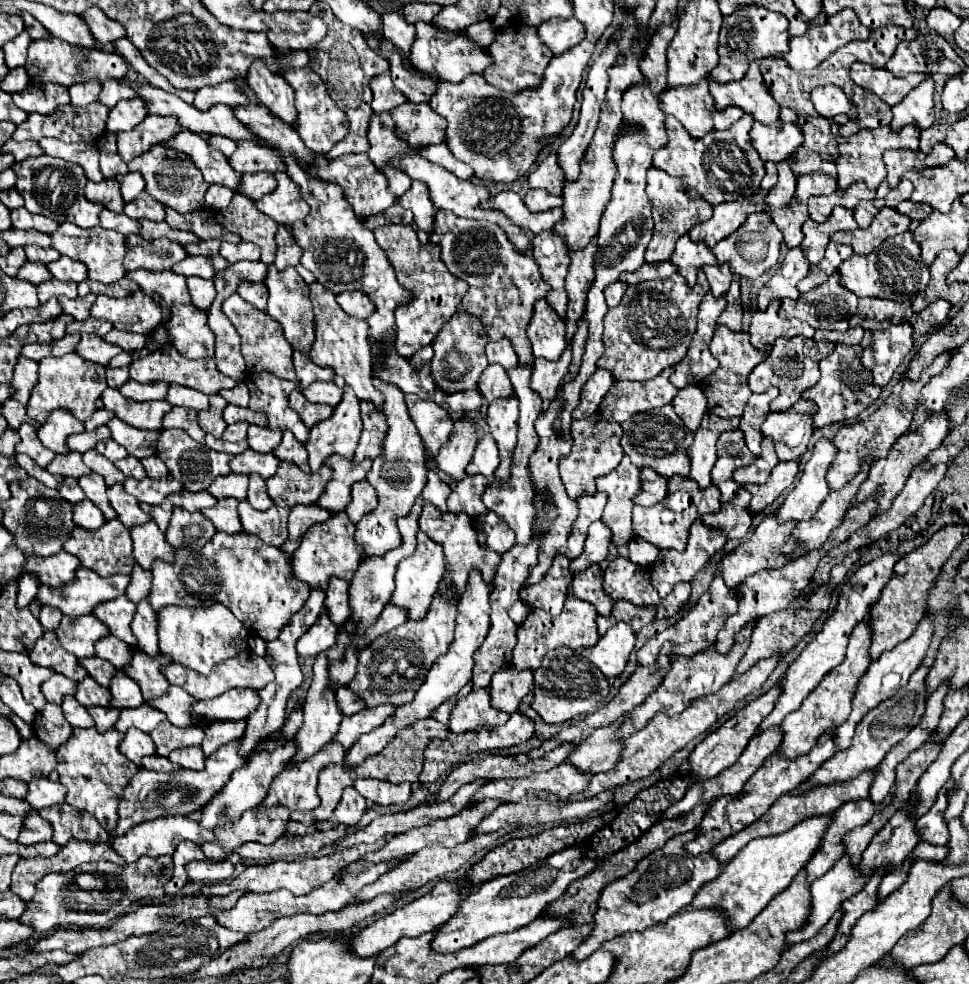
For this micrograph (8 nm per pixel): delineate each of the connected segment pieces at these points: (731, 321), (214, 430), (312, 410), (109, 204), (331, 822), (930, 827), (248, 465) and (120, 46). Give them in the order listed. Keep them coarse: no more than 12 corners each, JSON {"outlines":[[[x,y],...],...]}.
{"outlines":[[[739,279],[725,295],[727,307],[717,317],[719,325],[731,331],[741,331],[741,297]],[[209,397],[211,407],[197,413],[205,433],[221,439],[227,427],[223,409],[227,401]],[[299,389],[289,395],[289,407],[305,427],[327,419],[333,409],[309,403]],[[117,179],[87,181],[85,197],[123,211]],[[355,787],[343,791],[331,819],[316,823],[327,831],[337,823],[359,823],[367,811],[365,799]],[[945,787],[935,805],[915,821],[919,837],[945,845],[949,831],[941,819]],[[247,449],[229,463],[233,473],[273,477],[279,459]],[[129,39],[115,41],[119,53],[137,73],[165,91],[177,89],[145,63]]]}

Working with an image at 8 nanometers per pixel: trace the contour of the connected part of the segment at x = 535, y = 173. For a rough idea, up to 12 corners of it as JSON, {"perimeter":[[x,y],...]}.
{"perimeter":[[547,155],[529,175],[531,189],[561,195],[565,177],[557,155]]}

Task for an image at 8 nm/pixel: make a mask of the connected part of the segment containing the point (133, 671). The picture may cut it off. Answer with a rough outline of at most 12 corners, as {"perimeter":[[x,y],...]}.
{"perimeter":[[135,653],[123,671],[141,687],[145,701],[165,695],[161,667],[171,659]]}

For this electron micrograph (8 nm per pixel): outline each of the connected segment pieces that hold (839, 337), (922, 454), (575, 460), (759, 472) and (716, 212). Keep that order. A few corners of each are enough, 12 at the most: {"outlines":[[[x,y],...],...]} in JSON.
{"outlines":[[[861,327],[845,333],[817,331],[813,339],[857,345],[863,337]],[[931,413],[871,465],[853,505],[883,487],[877,511],[901,491],[915,463],[949,433],[949,415]],[[599,411],[573,419],[559,471],[569,497],[595,479],[623,457],[621,425]],[[773,441],[761,443],[755,463],[733,471],[739,485],[765,483],[779,463]],[[719,203],[713,217],[689,231],[693,241],[713,247],[745,221],[749,207]]]}

